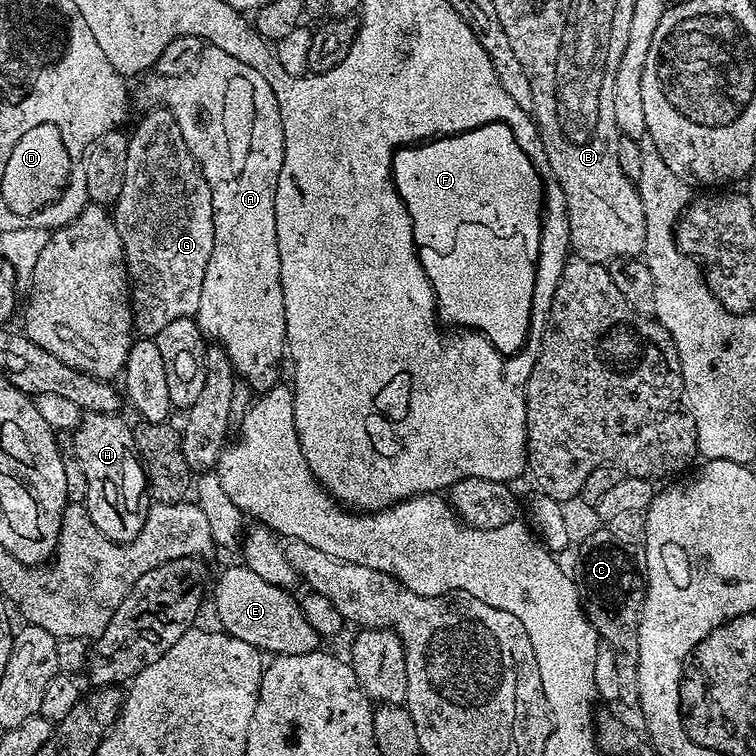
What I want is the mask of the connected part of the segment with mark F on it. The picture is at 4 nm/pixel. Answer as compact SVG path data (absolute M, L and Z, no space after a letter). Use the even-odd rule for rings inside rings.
M480 124L474 130L460 132L456 136L441 136L407 148L400 148L392 159L392 180L396 184L402 202L408 208L408 213L412 219L412 229L418 237L416 253L420 259L420 264L430 278L432 289L436 295L436 307L442 313L443 319L445 321L447 321L446 319L453 320L456 323L453 325L459 326L461 329L480 333L495 346L497 353L504 356L513 356L514 353L520 351L524 347L524 341L528 339L528 327L532 317L534 274L536 273L536 259L540 245L540 217L544 207L544 185L534 170L530 158L526 158L526 154L522 154L522 146L518 146L510 126ZM439 244L444 247L444 252L436 252L436 247Z

